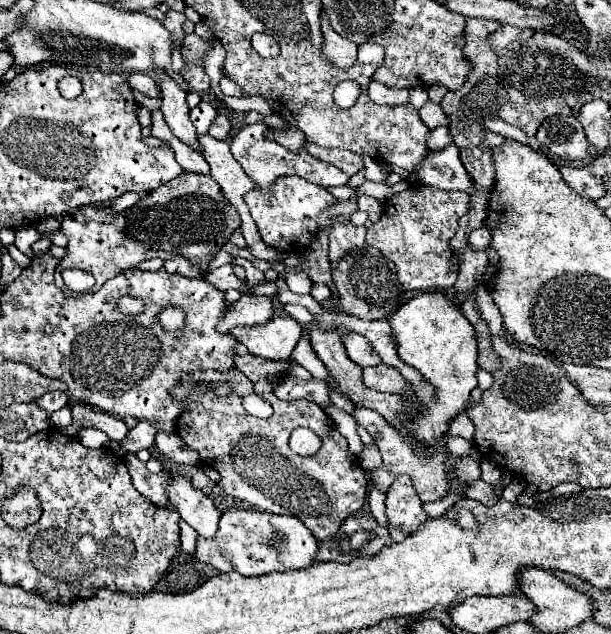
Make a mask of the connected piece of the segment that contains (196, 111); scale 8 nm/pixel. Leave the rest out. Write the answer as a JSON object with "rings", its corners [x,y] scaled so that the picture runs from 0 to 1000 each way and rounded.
{"rings":[[[329,161],[322,170],[316,170],[313,174],[313,192],[316,192],[316,199],[322,202],[322,211],[336,211],[339,208],[339,202],[342,202],[342,196],[352,189],[352,183],[355,183],[355,174],[342,164],[342,161]]]}

